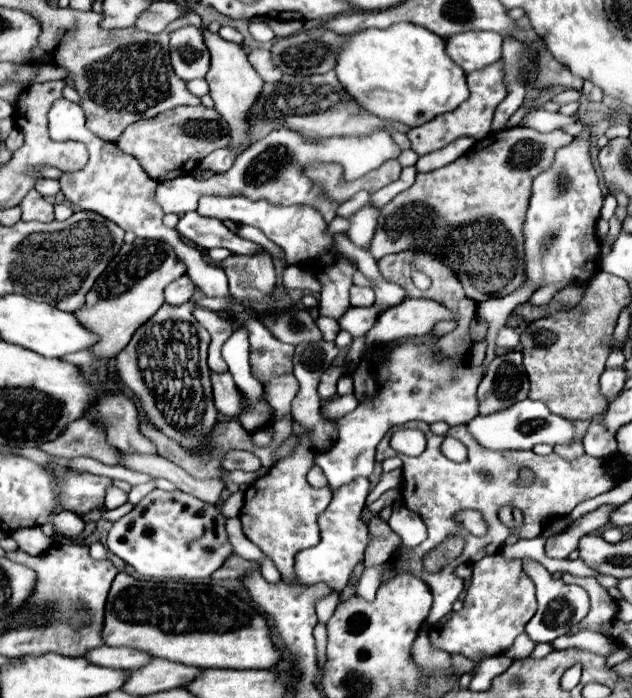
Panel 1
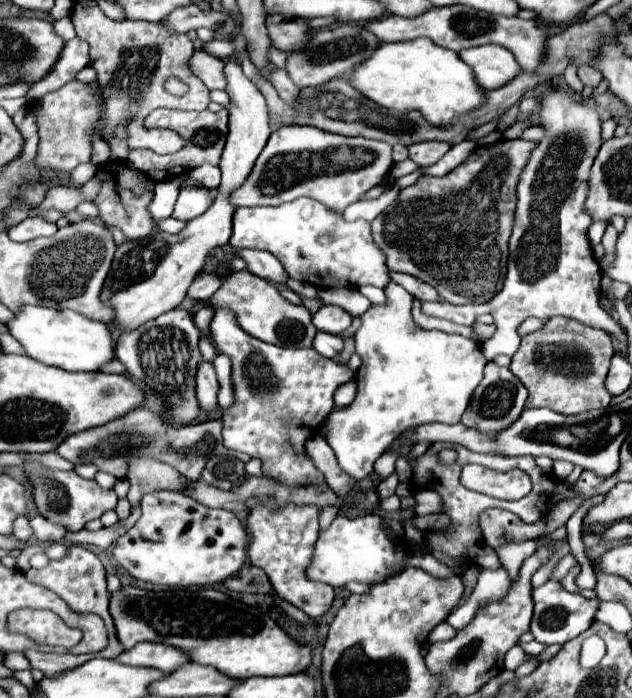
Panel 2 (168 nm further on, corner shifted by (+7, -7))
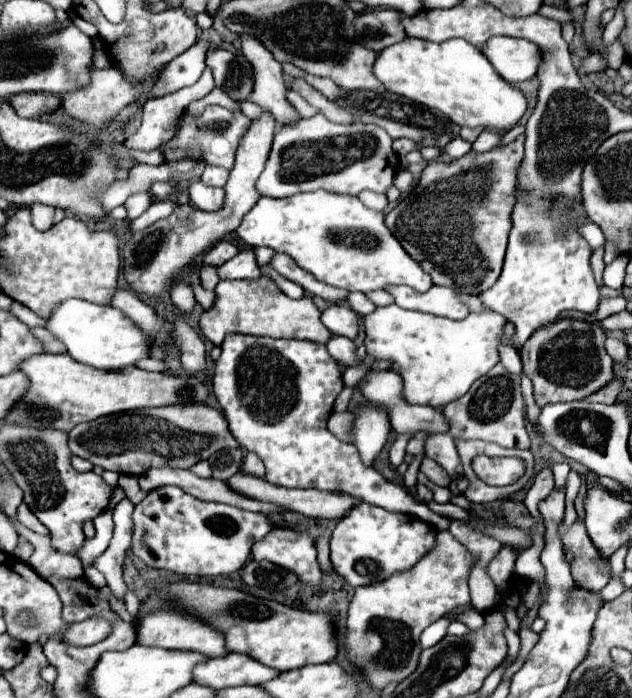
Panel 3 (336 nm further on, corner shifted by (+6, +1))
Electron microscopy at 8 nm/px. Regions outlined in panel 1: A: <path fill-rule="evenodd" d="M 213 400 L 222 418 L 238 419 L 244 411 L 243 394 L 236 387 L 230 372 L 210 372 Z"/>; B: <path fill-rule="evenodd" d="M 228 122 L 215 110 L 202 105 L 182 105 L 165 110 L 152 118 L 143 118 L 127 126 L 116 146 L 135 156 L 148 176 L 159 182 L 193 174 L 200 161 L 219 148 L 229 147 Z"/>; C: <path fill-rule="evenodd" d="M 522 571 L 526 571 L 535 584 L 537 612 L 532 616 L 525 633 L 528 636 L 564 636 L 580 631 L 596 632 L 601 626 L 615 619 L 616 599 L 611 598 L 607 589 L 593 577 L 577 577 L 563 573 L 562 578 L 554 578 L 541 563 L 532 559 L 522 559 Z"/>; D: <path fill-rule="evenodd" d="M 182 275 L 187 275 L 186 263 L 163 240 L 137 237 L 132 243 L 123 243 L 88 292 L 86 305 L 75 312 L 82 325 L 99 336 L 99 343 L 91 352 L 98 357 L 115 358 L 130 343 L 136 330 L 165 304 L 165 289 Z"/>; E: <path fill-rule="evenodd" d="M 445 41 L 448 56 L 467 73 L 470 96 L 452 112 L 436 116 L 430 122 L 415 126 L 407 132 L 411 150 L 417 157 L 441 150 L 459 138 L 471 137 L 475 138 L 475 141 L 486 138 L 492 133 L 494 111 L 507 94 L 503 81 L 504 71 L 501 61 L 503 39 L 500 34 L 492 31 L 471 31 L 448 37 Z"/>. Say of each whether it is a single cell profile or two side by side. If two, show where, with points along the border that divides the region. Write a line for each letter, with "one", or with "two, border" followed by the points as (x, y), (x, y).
A: one
B: one
C: two, border (562, 578), (565, 583), (579, 585), (587, 594), (590, 603), (588, 613), (571, 632)
D: one
E: two, border (500, 61), (483, 67), (467, 73)

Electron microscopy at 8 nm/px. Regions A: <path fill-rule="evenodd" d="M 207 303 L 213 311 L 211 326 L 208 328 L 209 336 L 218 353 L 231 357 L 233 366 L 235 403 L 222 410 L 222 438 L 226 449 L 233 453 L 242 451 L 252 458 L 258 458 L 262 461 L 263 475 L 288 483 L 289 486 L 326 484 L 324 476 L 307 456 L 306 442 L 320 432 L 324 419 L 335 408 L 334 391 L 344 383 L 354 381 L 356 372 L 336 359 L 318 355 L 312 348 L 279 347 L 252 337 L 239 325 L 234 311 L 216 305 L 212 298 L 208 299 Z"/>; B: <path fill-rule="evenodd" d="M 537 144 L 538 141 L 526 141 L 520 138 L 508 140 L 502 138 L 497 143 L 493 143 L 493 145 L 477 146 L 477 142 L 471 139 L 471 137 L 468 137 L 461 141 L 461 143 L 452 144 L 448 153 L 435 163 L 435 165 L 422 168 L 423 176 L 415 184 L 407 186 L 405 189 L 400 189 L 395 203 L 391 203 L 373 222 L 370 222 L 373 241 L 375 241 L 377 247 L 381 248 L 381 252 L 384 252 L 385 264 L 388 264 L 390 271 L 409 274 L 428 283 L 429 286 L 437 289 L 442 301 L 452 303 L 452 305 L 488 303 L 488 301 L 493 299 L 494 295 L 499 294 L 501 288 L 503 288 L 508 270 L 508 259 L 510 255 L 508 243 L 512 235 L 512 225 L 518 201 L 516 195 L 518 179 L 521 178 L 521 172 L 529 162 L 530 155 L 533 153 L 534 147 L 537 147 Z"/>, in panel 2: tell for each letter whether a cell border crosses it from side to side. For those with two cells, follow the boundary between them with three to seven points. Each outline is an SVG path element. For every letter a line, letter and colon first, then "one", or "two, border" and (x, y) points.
A: one
B: two, border (477, 147), (449, 172), (442, 175), (424, 174)

